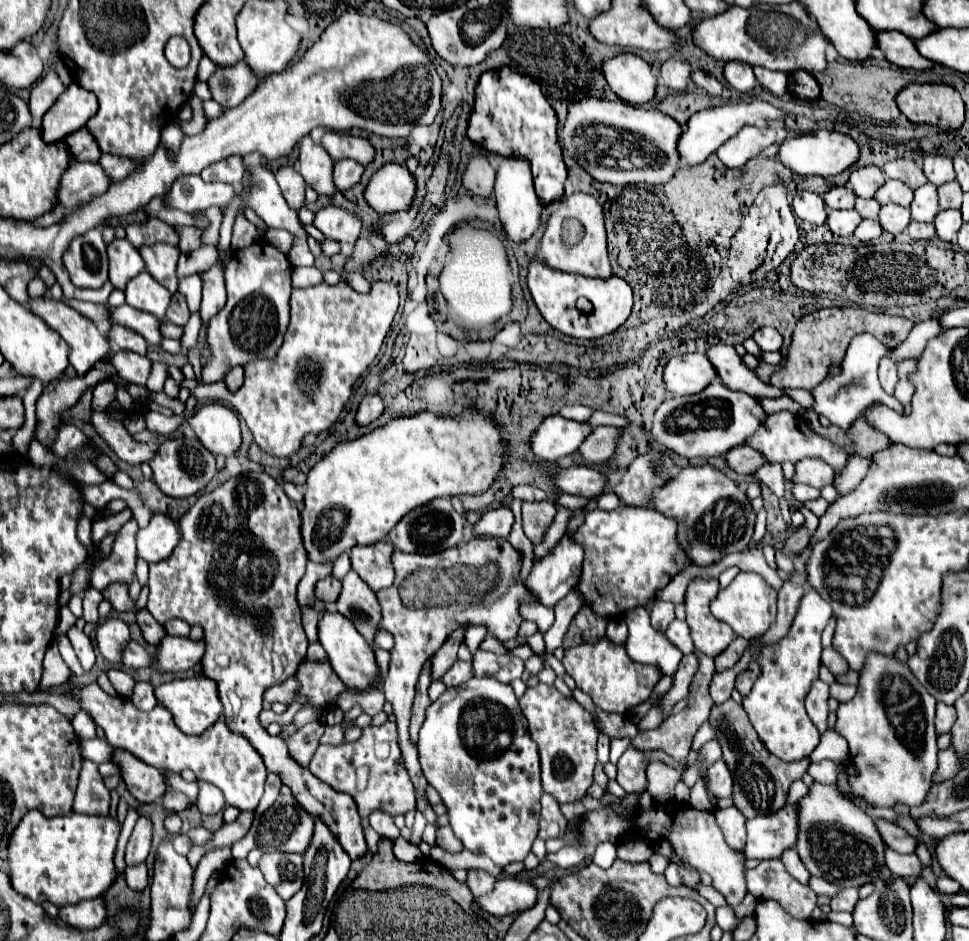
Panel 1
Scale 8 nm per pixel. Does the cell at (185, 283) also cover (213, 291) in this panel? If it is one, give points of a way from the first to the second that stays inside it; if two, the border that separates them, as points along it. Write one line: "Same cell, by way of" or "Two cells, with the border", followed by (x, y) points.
Two cells, with the border (199, 310), (201, 308), (203, 294), (202, 274)

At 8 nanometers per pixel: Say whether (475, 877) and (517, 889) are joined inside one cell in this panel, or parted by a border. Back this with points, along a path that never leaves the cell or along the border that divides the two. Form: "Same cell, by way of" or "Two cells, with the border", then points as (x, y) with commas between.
Two cells, with the border (475, 897), (480, 897), (481, 895), (491, 892), (493, 890), (493, 887), (495, 886), (497, 877)

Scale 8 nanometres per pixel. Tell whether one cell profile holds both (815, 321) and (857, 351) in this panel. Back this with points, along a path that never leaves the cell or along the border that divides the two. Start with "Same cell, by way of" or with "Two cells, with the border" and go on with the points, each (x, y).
Two cells, with the border (841, 365), (851, 339), (858, 334), (870, 333), (890, 350)

